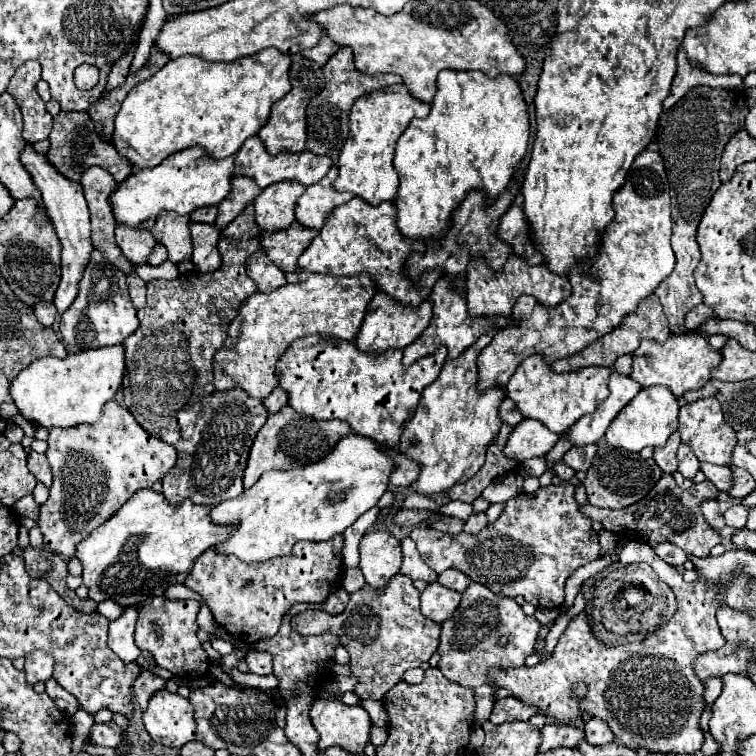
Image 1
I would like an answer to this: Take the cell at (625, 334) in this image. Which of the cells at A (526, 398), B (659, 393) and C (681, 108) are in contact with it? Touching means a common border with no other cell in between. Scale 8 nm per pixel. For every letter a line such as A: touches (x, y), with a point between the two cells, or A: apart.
A: touches (578, 369)
B: apart
C: touches (663, 312)

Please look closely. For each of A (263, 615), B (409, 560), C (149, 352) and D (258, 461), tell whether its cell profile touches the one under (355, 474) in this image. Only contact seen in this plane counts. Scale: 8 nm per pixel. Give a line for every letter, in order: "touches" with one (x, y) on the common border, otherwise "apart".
A: touches (275, 557)
B: apart
C: touches (229, 499)
D: touches (295, 467)

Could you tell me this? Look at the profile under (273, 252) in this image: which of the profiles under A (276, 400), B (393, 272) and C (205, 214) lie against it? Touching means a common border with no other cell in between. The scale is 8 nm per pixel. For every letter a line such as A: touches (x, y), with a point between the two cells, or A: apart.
A: apart
B: touches (304, 250)
C: apart

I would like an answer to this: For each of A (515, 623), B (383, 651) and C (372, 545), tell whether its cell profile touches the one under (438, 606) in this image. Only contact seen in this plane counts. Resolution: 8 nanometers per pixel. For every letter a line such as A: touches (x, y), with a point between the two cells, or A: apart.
A: touches (454, 611)
B: touches (424, 614)
C: apart

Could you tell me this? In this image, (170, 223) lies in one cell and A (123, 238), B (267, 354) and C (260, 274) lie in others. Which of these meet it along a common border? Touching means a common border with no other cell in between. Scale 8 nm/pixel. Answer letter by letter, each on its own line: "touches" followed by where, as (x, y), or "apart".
A: touches (153, 236)
B: apart
C: apart

